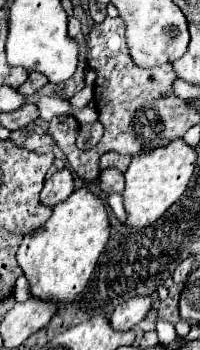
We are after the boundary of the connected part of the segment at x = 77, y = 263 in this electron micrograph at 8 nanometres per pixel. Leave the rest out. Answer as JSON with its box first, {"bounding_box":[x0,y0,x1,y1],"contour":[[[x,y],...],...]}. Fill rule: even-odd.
{"bounding_box":[18,186,110,302],"contour":[[[88,186],[74,190],[66,200],[54,206],[50,220],[28,234],[18,248],[18,264],[30,280],[32,296],[54,298],[58,302],[74,300],[90,280],[98,256],[110,238],[108,208],[102,194],[92,192]]]}

